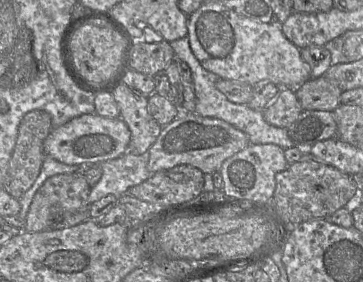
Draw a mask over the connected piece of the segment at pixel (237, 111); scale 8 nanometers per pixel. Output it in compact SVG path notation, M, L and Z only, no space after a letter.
M187 37L169 42L173 48L176 60L184 61L191 69L193 76L193 88L196 96L194 113L203 117L221 119L237 129L243 131L252 144L276 144L283 149L295 147L295 142L290 138L286 128L280 128L269 124L263 111L254 110L248 105L233 103L216 87L219 77L203 68L193 54Z

